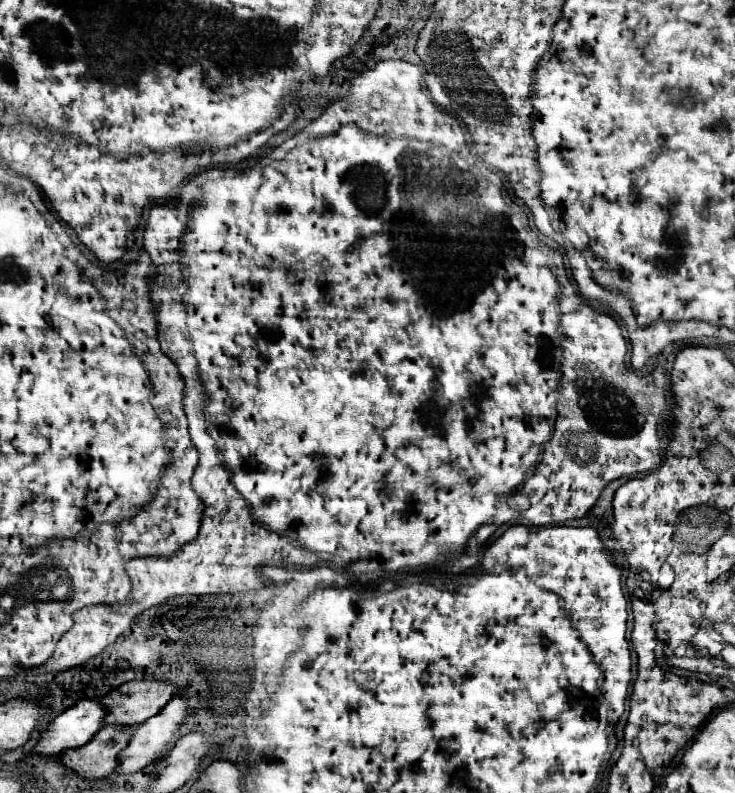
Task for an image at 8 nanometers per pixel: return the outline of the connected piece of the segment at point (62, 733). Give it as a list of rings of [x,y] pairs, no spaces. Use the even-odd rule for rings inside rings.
[[[82,699],[68,707],[64,713],[42,731],[32,753],[50,757],[60,755],[64,749],[86,745],[104,725],[106,709],[92,699]]]

